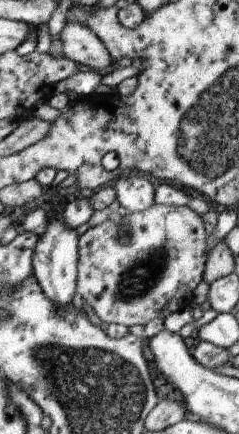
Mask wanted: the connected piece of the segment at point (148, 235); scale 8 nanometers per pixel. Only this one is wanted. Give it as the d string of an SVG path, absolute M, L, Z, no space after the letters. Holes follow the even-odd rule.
M153 204L149 209L142 212L130 213L122 218L120 222L106 220L98 226L89 228L79 239L79 261L78 261L78 293L85 300L99 316L99 318L107 324L123 324L127 327L133 325L142 325L145 327L149 321L153 319L167 319L173 315L175 311L181 311L184 308L194 306L195 303L195 289L201 283L202 275L205 275L206 266L208 263L209 247L208 247L208 229L205 225L204 218L201 214L195 213L193 209L188 206L183 207L169 207L166 205ZM121 229L127 229L127 241L121 239Z

